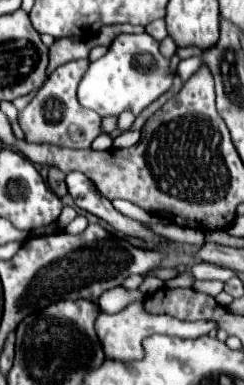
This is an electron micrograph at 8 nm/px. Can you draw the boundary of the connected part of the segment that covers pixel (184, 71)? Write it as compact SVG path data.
M199 57L183 59L183 61L177 65L177 75L179 75L183 81L187 81L199 67L201 67L201 59L199 59Z

